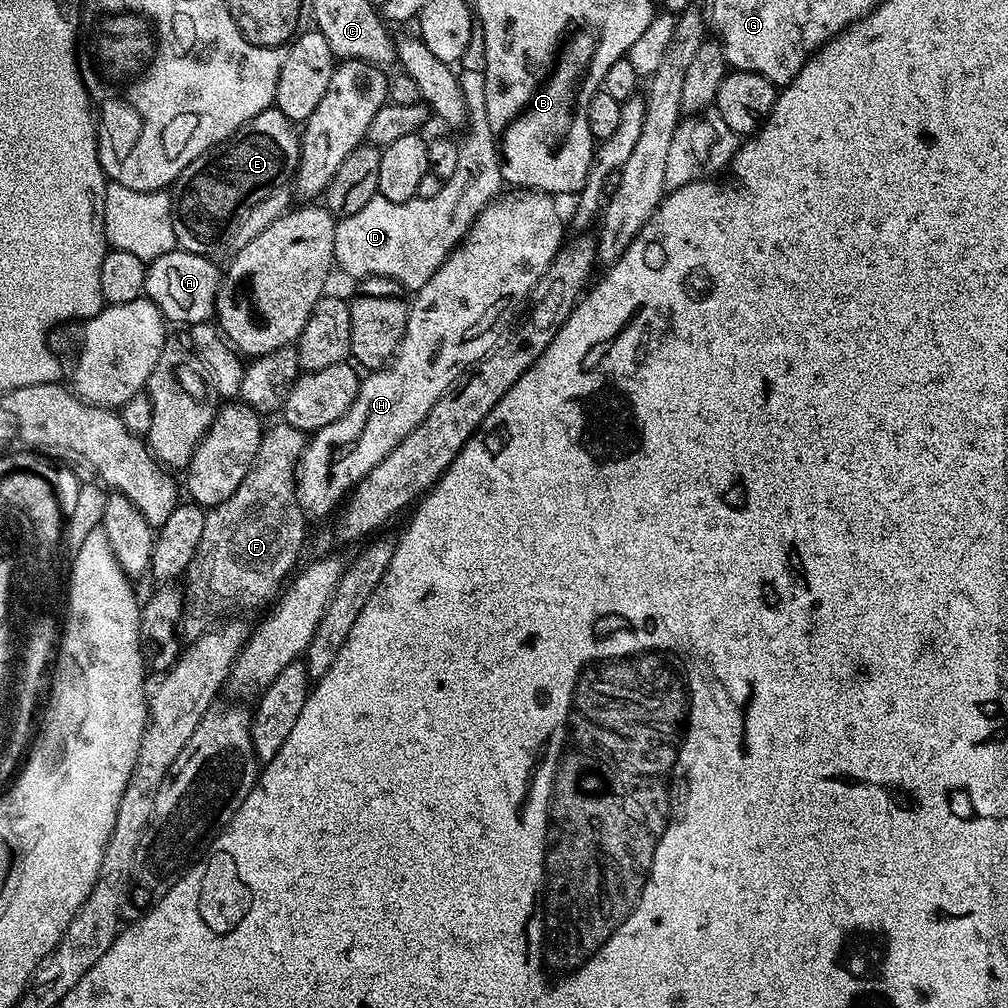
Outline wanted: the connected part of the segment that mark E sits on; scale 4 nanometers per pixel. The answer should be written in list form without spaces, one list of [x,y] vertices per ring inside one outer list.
[[[274,106],[262,114],[250,118],[230,138],[216,144],[209,152],[203,152],[171,185],[170,197],[172,204],[172,218],[176,243],[183,251],[193,252],[199,256],[212,254],[219,244],[223,245],[240,218],[249,212],[262,198],[266,198],[275,188],[287,185],[296,175],[296,168],[300,158],[300,136],[294,129],[293,121],[286,118]]]

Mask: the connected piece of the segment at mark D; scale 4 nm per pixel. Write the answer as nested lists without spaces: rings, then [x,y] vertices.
[[[479,67],[459,73],[462,98],[467,112],[464,137],[458,140],[457,167],[434,198],[417,203],[390,202],[379,194],[370,198],[358,214],[337,219],[334,230],[335,263],[348,276],[385,276],[397,280],[401,288],[415,290],[444,265],[448,255],[463,240],[478,213],[501,193],[504,181],[501,174],[498,138],[492,133],[486,114],[486,78]]]

